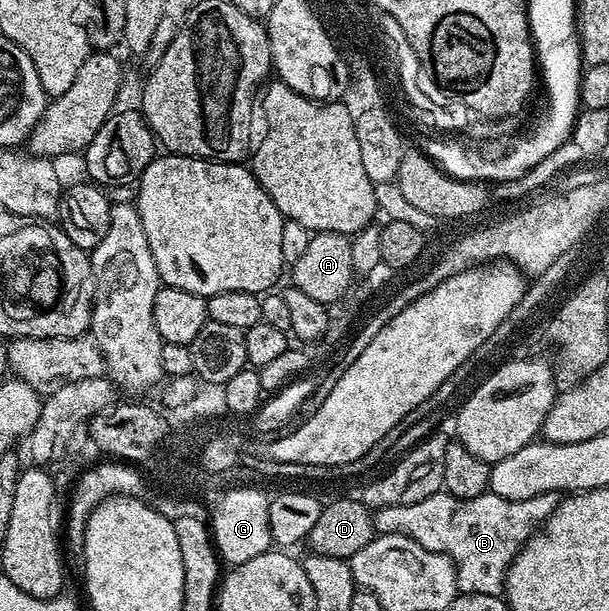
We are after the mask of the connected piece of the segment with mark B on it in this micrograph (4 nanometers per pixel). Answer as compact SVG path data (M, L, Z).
M549 491L528 501L508 501L489 493L471 499L457 499L445 493L424 497L412 505L388 505L373 512L379 535L412 537L424 549L447 555L454 562L461 594L502 595L506 574L520 549L558 508L559 496Z

